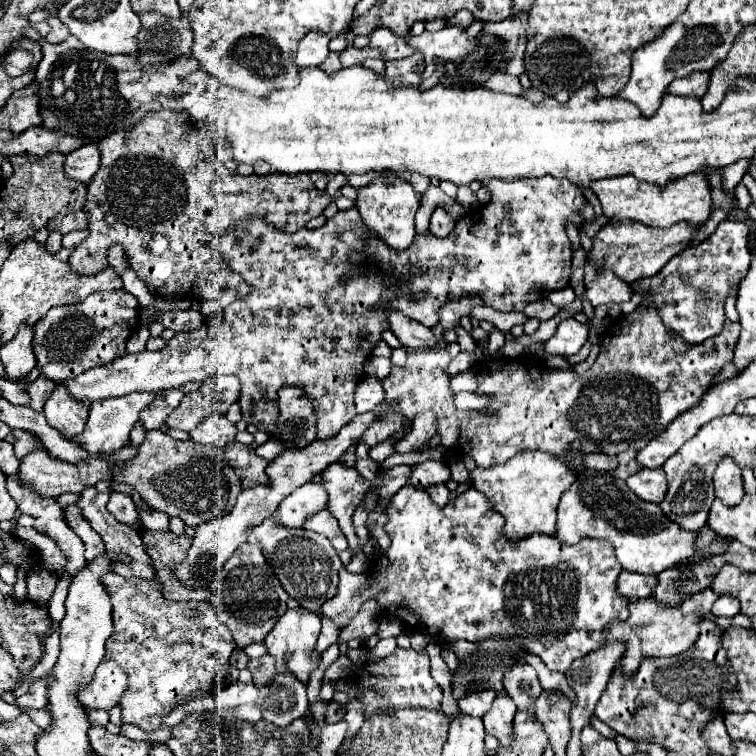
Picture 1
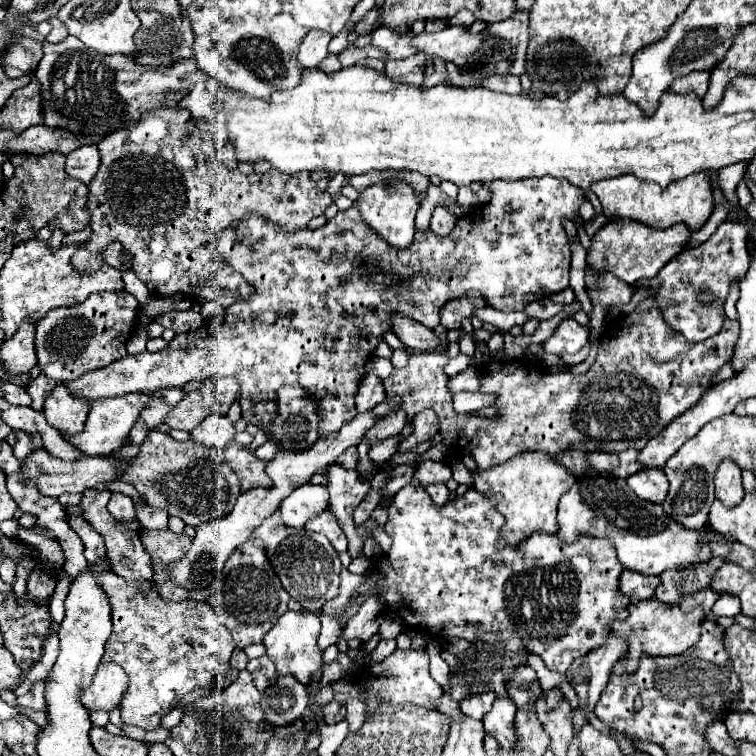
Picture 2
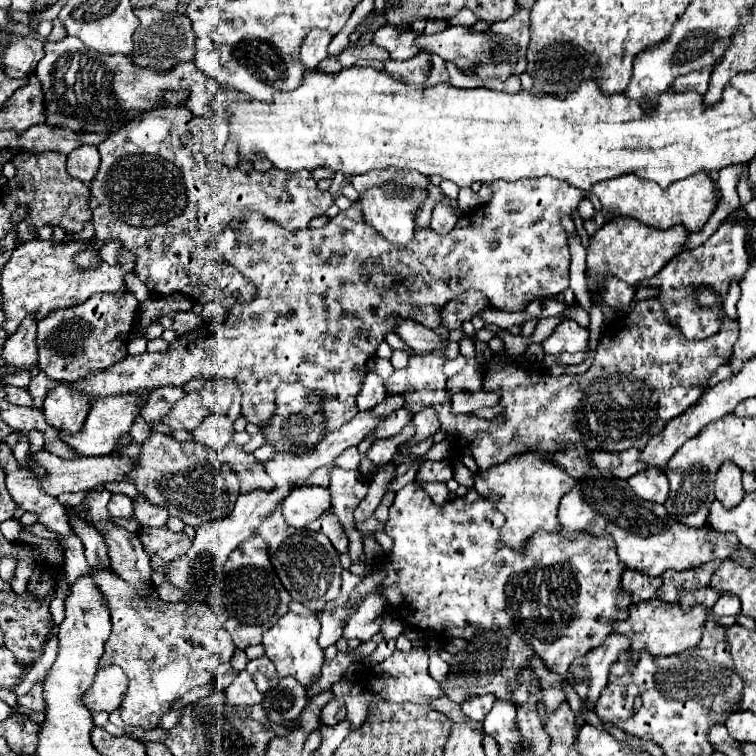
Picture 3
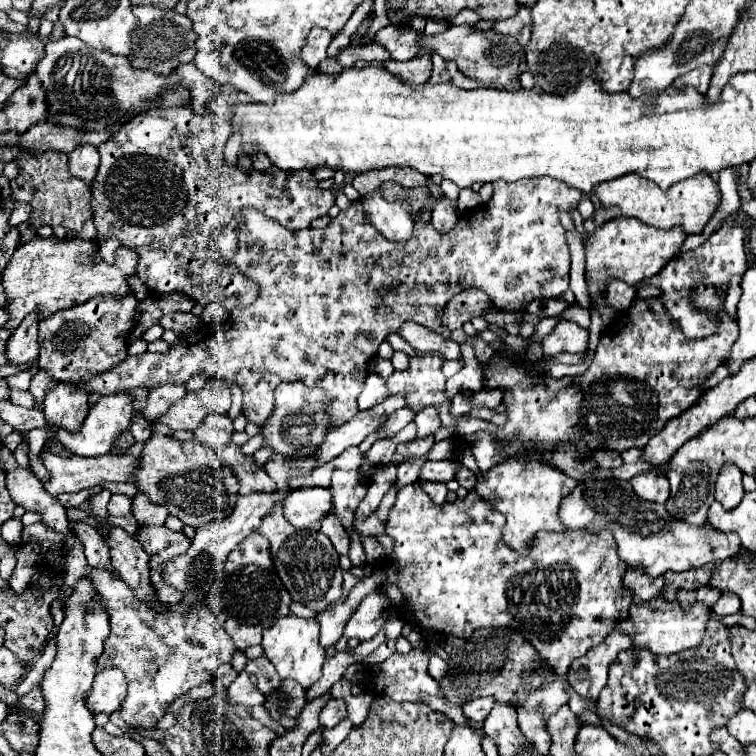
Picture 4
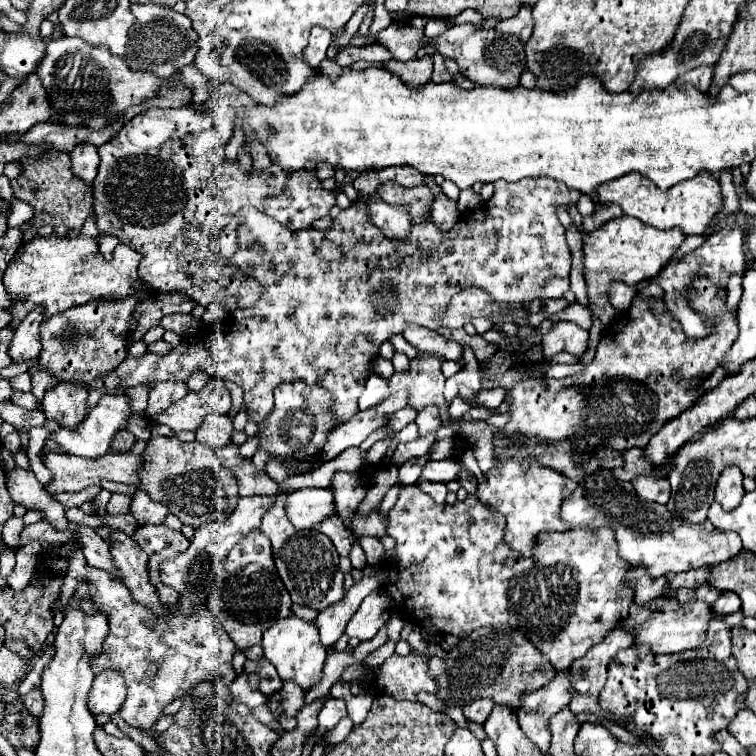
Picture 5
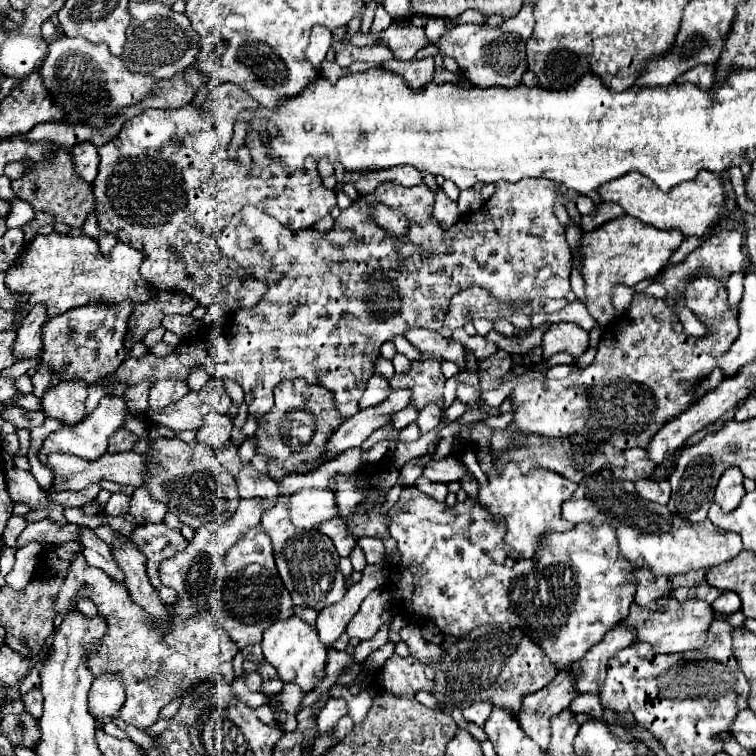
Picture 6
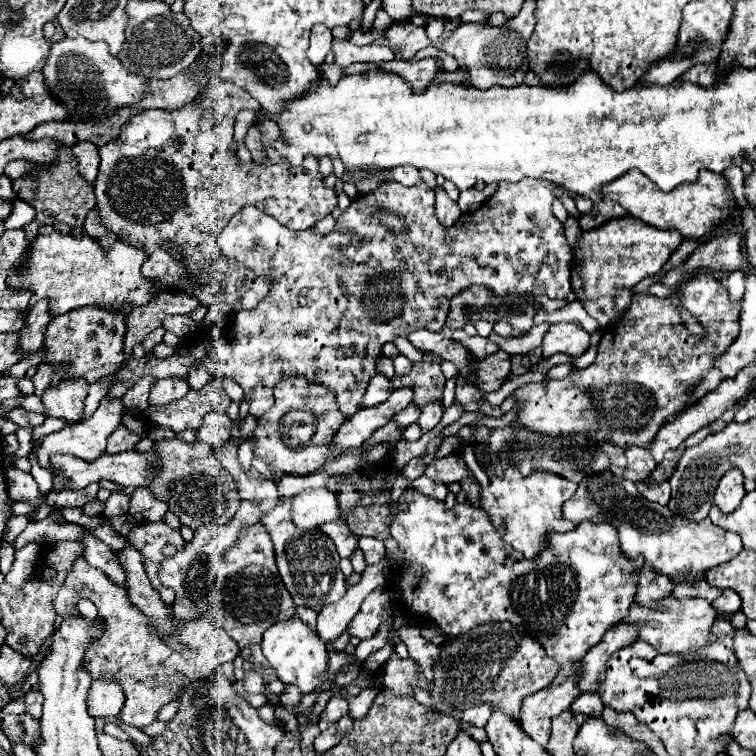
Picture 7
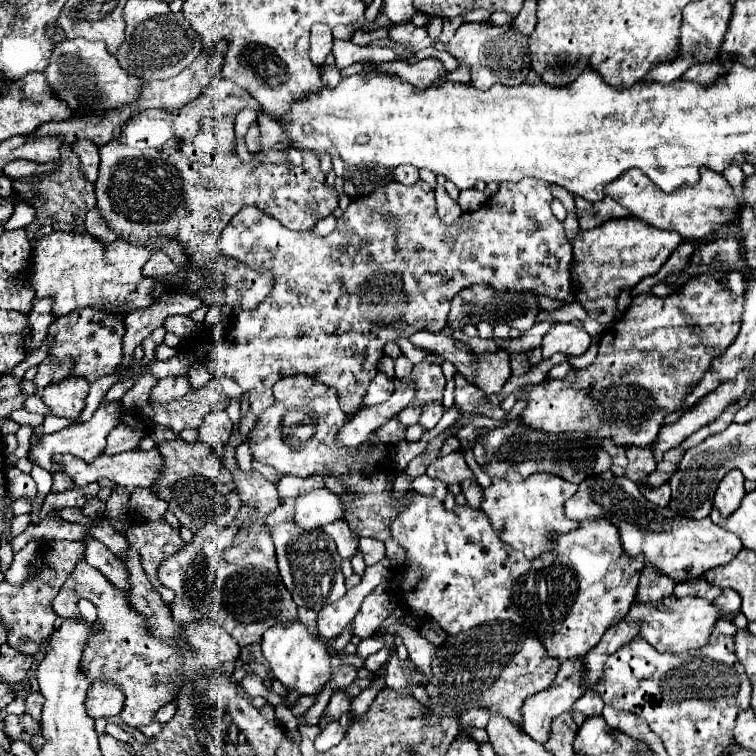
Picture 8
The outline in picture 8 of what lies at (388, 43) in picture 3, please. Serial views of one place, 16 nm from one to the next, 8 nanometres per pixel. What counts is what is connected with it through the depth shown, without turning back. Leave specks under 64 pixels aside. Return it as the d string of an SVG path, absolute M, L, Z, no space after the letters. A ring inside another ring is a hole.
M412 22L408 24L394 24L388 30L388 40L392 46L400 44L404 46L404 58L414 58L414 54L426 46L432 44L432 40L426 34L426 26L416 28Z

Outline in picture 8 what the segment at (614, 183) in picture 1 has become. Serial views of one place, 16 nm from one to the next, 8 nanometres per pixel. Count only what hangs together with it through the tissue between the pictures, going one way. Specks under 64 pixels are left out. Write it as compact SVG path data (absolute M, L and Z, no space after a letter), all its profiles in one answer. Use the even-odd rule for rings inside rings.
M632 168L632 170L624 172L624 176L620 176L620 180L606 184L604 196L616 200L626 210L630 210L632 216L640 218L642 222L646 222L654 228L676 230L684 240L704 238L704 236L712 234L714 230L724 228L726 224L730 224L736 218L736 212L740 208L726 178L708 168L700 170L700 180L696 184L678 188L676 192L670 192L670 194L660 192L660 188L656 184L652 184L652 180L648 180L648 176L644 176L640 170Z

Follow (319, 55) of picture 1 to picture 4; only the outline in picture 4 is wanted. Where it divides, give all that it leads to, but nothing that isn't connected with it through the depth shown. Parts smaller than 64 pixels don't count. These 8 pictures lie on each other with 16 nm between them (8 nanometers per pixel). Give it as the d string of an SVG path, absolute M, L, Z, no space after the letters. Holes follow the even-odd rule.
M314 28L308 34L308 40L300 52L300 58L304 60L304 64L308 64L308 68L316 70L318 64L326 58L326 48L328 48L330 40L332 40L332 34L322 28Z

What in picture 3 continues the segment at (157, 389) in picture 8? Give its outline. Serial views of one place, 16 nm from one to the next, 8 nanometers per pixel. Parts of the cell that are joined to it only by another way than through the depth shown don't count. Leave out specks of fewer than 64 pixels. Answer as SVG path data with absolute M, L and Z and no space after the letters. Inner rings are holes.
M176 386L176 388L158 388L156 392L150 392L150 402L142 408L140 416L146 420L146 424L150 428L154 428L156 424L162 422L162 418L170 412L170 408L184 396L186 392Z

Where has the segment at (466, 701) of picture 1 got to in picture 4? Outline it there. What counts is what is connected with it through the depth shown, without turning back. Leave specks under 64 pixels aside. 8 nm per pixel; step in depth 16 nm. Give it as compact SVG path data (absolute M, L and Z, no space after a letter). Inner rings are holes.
M484 696L484 698L474 698L474 700L468 700L462 710L464 710L464 716L470 718L470 720L476 720L476 722L484 722L484 718L488 716L488 712L492 710L494 706L494 700L492 696Z

